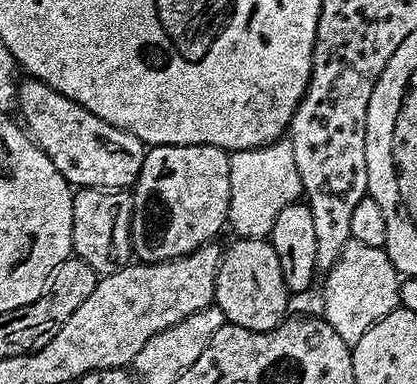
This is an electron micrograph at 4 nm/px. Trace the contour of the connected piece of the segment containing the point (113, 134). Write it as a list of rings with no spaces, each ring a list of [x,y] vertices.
[[[39,79],[24,80],[17,87],[17,111],[23,114],[22,126],[72,188],[102,187],[118,191],[134,187],[145,154],[145,144],[136,135],[101,121],[101,117]]]

